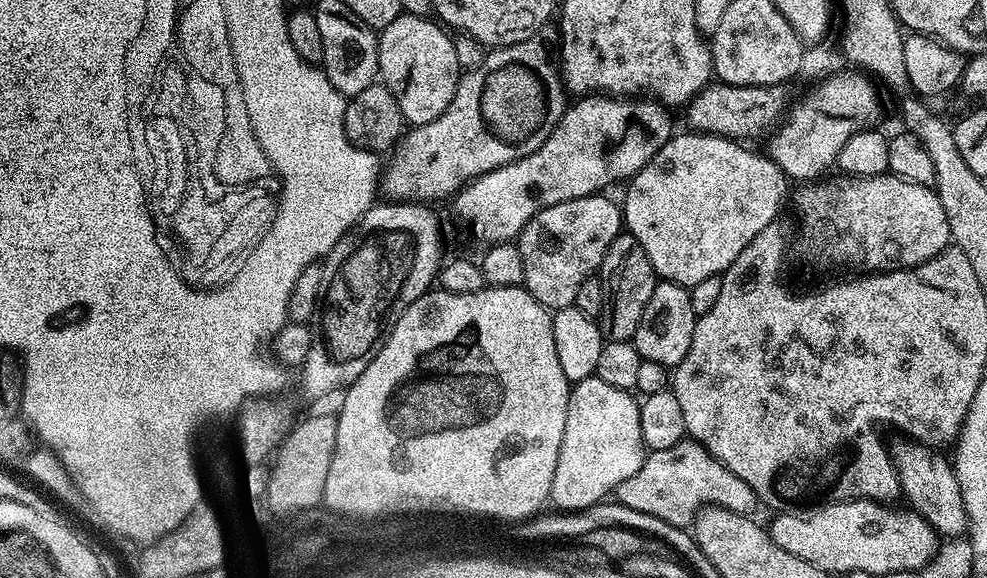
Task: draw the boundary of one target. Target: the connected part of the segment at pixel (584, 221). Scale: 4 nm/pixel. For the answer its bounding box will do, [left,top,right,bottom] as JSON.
[518,194,622,310]

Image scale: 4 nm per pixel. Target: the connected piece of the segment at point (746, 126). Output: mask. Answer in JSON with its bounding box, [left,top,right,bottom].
[686,82,788,142]

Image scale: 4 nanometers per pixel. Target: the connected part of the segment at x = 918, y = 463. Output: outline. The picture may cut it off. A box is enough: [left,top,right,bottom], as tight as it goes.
[898,444,969,538]

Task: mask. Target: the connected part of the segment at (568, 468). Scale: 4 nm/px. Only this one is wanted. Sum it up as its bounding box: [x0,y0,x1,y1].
[551,376,646,513]

